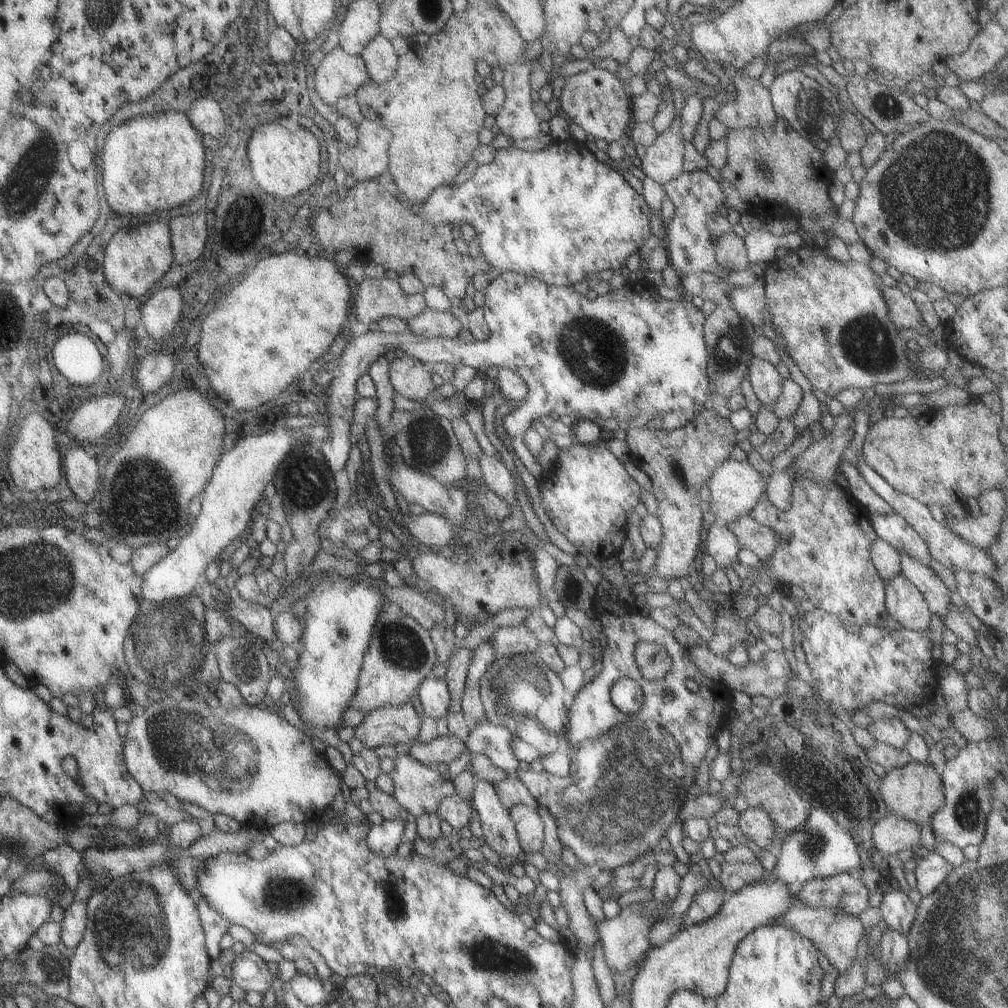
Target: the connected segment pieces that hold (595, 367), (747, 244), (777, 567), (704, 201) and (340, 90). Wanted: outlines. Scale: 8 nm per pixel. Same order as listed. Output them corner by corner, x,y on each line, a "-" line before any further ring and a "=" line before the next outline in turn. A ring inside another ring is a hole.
502,272
491,280
482,290
485,297
482,306
485,324
489,336
483,342
475,339
433,337
421,338
411,332
399,334
382,333
381,331
367,331
360,336
352,336
346,342
343,352
337,357
337,369
327,386
323,396
325,400
325,414
327,424
322,427
322,438
319,452
325,458
325,464
332,475
341,472
349,454
349,424
354,402
357,399
355,383
357,378
366,372
367,368
377,358
381,358
387,351
405,353
428,365
436,362
445,362
455,365
467,365
482,373
490,366
497,369
507,368
516,372
525,382
528,393
525,398
510,409
509,413
501,418
501,428
511,440
511,446
518,459
537,483
545,476
545,471
537,464
533,455
525,448
523,433
533,420
537,420
550,412
567,414
571,419
587,419
596,423
609,418
625,421
628,424
645,427
646,429
675,430
685,426
693,420
709,396
709,380
705,375
707,350
703,343
702,326
704,317
699,305
687,300
668,300
661,298
655,292
656,287
643,287
633,281
615,284
619,290
611,290
594,300
587,300
565,286
549,286
536,278
523,276
516,272
=
753,229
747,232
743,239
745,256
747,256
750,266
757,262
768,263
771,261
779,246
792,250
801,244
803,244
801,238
795,232
783,236
773,236
767,230
=
797,478
791,482
790,505
784,511
777,510
774,506
767,506
767,516
769,518
765,520
765,524
767,528
776,532
778,538
775,550
753,568
735,561
732,567
740,579
753,582
760,594
766,596
775,590
784,592
787,587
797,586
807,594
807,600
815,609
833,614
855,625
883,625
888,615
884,606
883,580
869,560
869,547
876,536
871,526
868,526
868,522
861,516
858,502
847,490
840,488
834,482
825,486
815,484
807,478
=
702,170
681,171
679,176
662,184
664,195
673,205
673,218
667,222
665,229
665,248
667,248
668,264
680,275
694,272
708,272
718,279
728,274
723,266
715,262
713,238
705,220
717,214
717,207
724,204
723,190
718,182
=
337,46
328,52
315,69
315,92
323,104
334,106
339,96
354,96
355,90
368,79
363,59
360,55
351,56

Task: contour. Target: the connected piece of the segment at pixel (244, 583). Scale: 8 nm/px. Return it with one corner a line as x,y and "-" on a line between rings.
257,565
249,574
238,576
235,590
243,600
266,607
280,595
281,581
277,580
269,569
265,570

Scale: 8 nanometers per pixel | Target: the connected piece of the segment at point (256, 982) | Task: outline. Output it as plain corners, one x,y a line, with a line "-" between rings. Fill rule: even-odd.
244,949
230,962
233,985
245,992
253,990
263,995
273,979
265,963
253,951

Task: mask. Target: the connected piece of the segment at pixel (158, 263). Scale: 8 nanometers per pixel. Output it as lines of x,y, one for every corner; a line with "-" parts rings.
155,219
154,221
149,220
139,222
139,226
133,224
133,226
119,228
111,236
111,240
107,242
102,260
102,273
107,284
111,286
111,289
117,295
127,294
131,298
139,298
139,296
147,295
149,288
169,270
169,266
173,265
168,225
163,220

